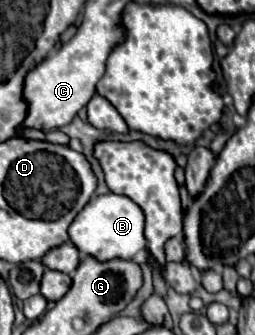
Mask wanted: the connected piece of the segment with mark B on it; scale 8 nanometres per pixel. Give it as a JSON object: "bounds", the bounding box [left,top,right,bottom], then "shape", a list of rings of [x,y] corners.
{"bounds":[68,194,146,262],"shape":[[[104,194],[90,198],[82,212],[74,218],[68,228],[70,242],[84,254],[96,258],[98,262],[108,262],[114,258],[132,260],[140,250],[146,248],[144,240],[144,214],[138,204],[118,194]]]}

